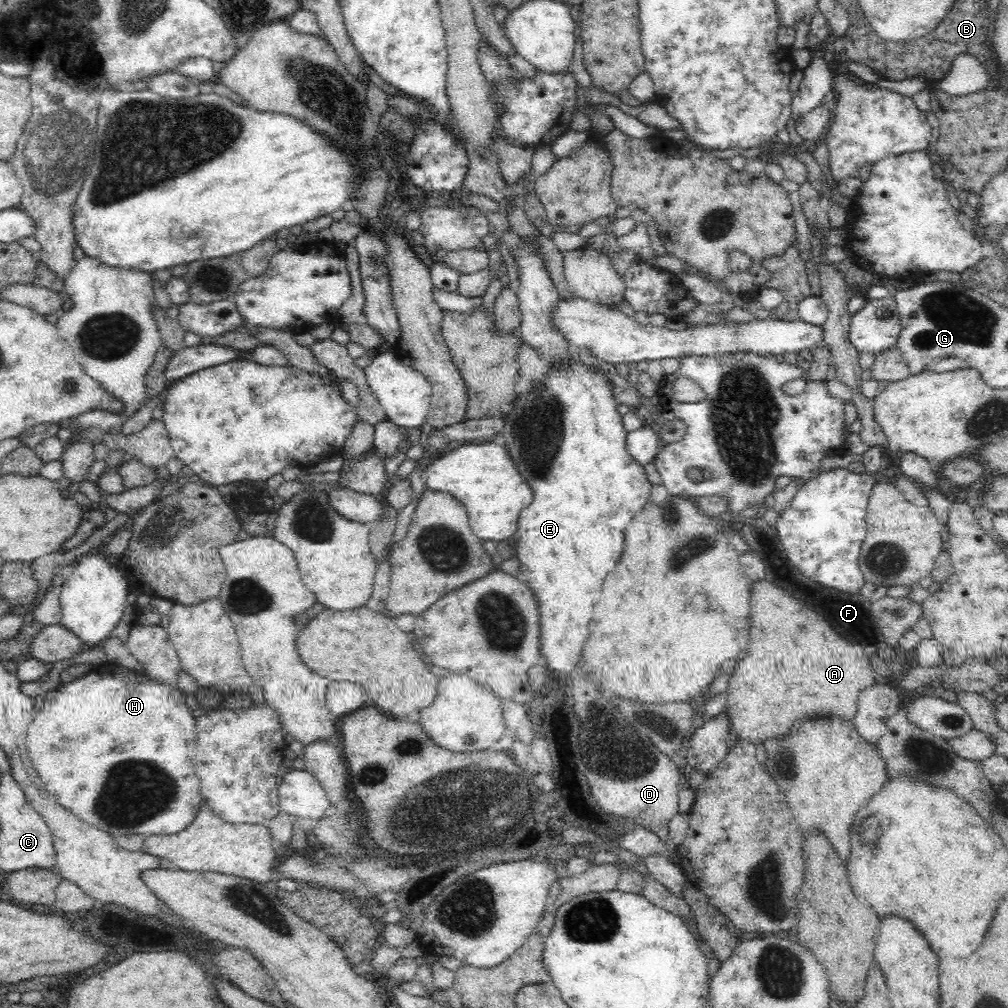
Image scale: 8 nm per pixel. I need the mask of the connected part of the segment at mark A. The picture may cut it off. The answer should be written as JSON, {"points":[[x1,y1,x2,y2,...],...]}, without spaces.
{"points":[[766,579,761,581,751,582,750,592,750,620,752,620,752,628,750,628,750,652,746,654,748,658,742,658,740,664,736,666,736,672,734,672,734,678,730,680,728,691,727,705,725,713,729,719,730,730,732,735,736,736,737,740,743,739,756,745,766,740,766,738,784,738,794,722,802,716,838,716,842,718,841,722,852,723,856,716,858,708,858,699,860,692,866,690,866,688,872,688,876,686,876,683,880,679,875,673,875,659,870,656,868,650,862,644,850,644,850,641,843,639,820,615,810,611,806,606,802,606,798,600,794,600,793,596,788,595,784,589,769,583]]}

